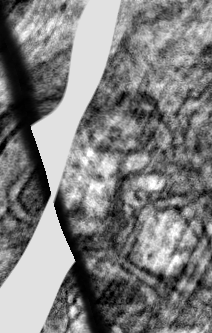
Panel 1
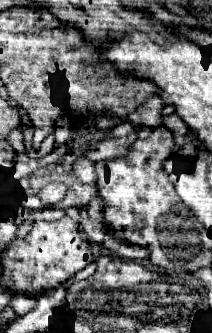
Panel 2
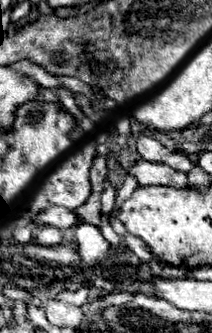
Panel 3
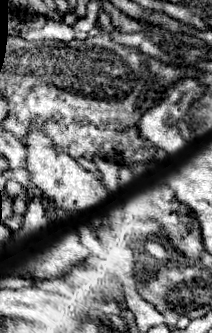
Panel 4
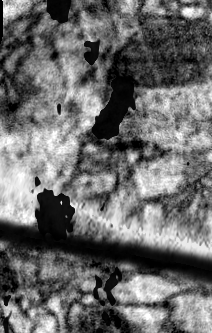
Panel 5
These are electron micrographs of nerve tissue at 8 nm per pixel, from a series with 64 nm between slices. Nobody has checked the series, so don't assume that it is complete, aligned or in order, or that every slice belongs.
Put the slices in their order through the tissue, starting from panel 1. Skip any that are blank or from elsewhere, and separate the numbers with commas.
1, 2, 3, 4, 5

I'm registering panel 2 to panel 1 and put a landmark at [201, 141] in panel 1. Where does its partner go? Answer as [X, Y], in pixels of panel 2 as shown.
[11, 156]

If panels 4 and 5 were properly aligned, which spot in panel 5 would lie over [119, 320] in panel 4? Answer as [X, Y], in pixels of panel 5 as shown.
[84, 311]

